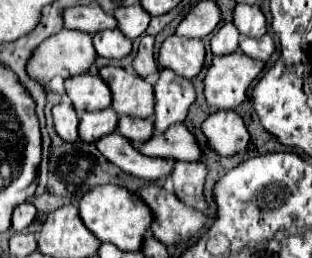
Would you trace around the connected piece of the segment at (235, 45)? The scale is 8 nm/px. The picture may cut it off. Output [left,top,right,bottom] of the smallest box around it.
[211,23,241,55]

